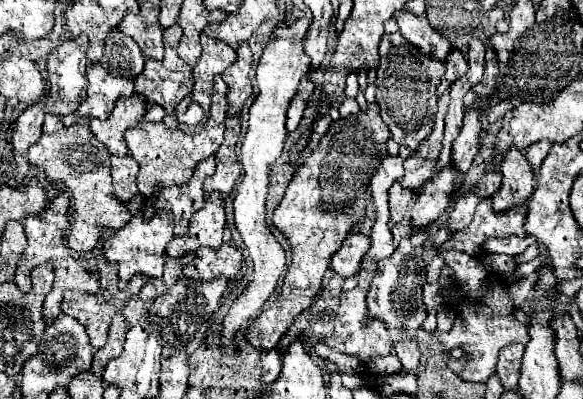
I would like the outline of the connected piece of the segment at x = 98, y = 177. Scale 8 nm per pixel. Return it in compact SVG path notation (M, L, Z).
M45 115L43 135L29 149L29 157L27 159L35 169L41 171L41 175L35 177L35 179L43 185L43 189L47 193L47 201L59 197L61 193L69 195L69 219L71 219L71 223L79 223L79 249L77 249L77 253L93 251L97 247L99 239L101 239L101 231L103 229L109 229L109 231L121 229L131 219L129 209L113 197L111 175L109 175L109 157L111 155L109 155L107 147L103 143L99 143L93 137L93 133L89 131L89 121L87 119L77 119L77 123L73 127L65 127L57 115Z

